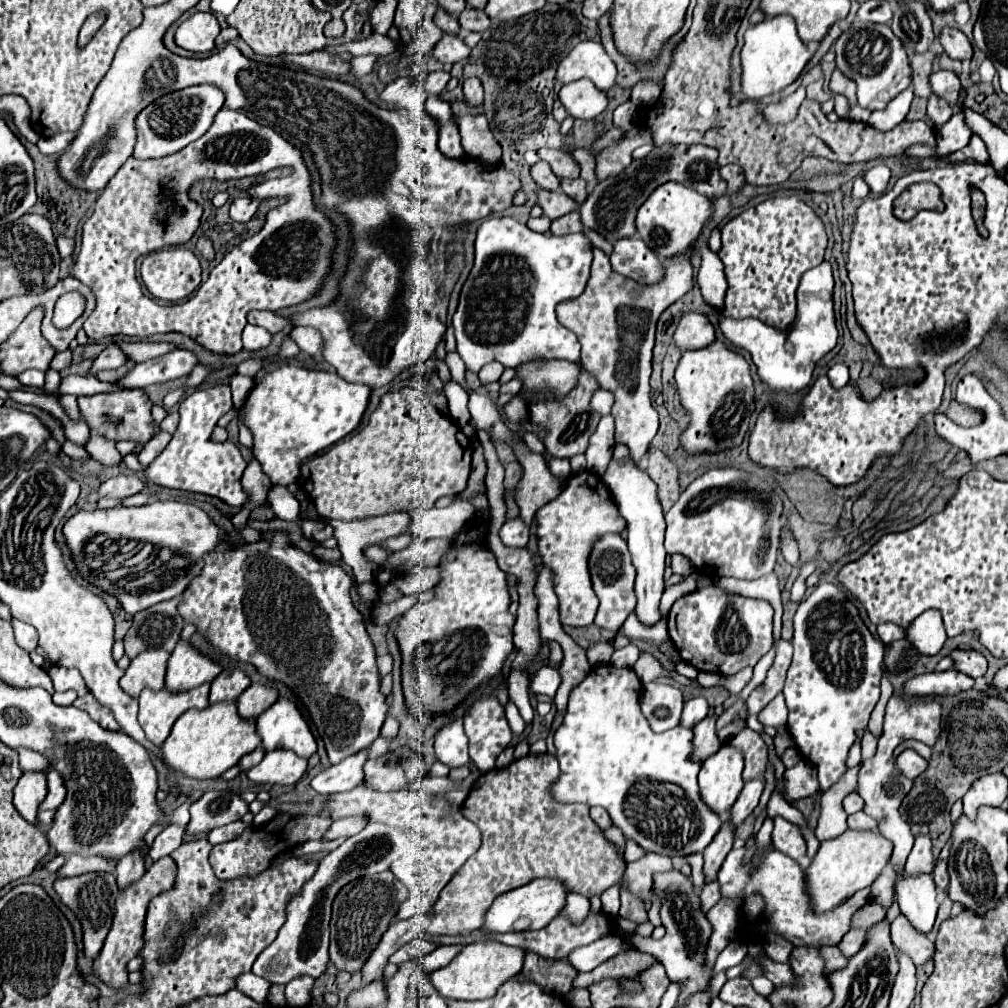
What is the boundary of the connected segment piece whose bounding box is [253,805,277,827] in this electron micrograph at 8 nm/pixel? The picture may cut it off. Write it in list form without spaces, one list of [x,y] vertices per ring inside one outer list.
[[[266,805],[258,814],[254,816],[253,825],[261,826],[274,818],[276,811],[270,806]]]

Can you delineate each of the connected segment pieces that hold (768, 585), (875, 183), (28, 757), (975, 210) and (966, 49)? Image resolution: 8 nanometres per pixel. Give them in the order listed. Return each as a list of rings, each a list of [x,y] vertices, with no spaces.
[[[776,573],[764,575],[756,581],[736,581],[736,579],[718,579],[716,585],[728,593],[738,593],[744,597],[756,597],[766,599],[774,608],[773,637],[774,642],[781,637],[783,605],[781,601],[781,589]]]
[[[874,165],[864,173],[864,181],[868,183],[872,193],[884,193],[890,181],[890,169],[886,165]]]
[[[20,749],[18,755],[20,755],[20,769],[22,771],[42,771],[50,763],[48,757],[44,757],[36,751],[30,751],[30,749]]]
[[[970,187],[970,191],[972,216],[976,227],[978,227],[978,233],[980,233],[982,237],[986,237],[986,235],[988,235],[988,231],[986,231],[986,227],[984,227],[984,212],[986,207],[984,193],[982,193],[980,189],[976,189],[976,187]]]
[[[946,27],[946,29],[942,29],[938,41],[952,59],[958,59],[958,61],[970,61],[972,59],[972,45],[962,31]]]

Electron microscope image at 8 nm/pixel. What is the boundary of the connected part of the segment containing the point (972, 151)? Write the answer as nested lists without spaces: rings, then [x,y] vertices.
[[[974,135],[974,137],[970,139],[970,143],[968,143],[966,147],[962,147],[962,151],[954,151],[954,155],[948,155],[948,157],[942,159],[942,161],[968,161],[968,159],[988,163],[986,145],[984,145],[984,141],[982,141],[978,135]]]

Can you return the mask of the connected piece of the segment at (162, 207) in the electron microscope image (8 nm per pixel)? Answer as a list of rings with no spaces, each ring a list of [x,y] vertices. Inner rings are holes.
[[[222,109],[214,117],[210,131],[206,131],[200,139],[184,147],[174,155],[166,155],[162,159],[130,159],[116,171],[116,175],[108,181],[94,203],[92,217],[84,223],[82,229],[82,249],[76,257],[72,267],[72,275],[80,279],[84,285],[90,287],[96,307],[92,315],[84,321],[84,331],[90,339],[98,341],[102,337],[112,337],[116,333],[128,337],[148,337],[154,333],[168,333],[180,331],[194,337],[206,349],[214,353],[238,353],[242,349],[242,329],[246,325],[246,315],[252,309],[268,309],[276,311],[282,307],[298,305],[304,299],[312,297],[318,289],[322,277],[330,265],[330,249],[334,245],[332,225],[324,217],[322,211],[314,209],[314,201],[310,195],[308,185],[308,171],[302,163],[302,155],[294,149],[286,139],[282,139],[270,127],[262,127],[254,119],[248,119],[242,111]],[[276,167],[290,167],[292,173],[282,177],[280,183],[280,197],[288,197],[286,203],[268,211],[262,229],[252,235],[252,239],[242,241],[230,253],[224,255],[222,263],[210,271],[206,283],[202,283],[186,301],[178,303],[158,303],[142,293],[140,283],[136,281],[136,259],[168,245],[178,245],[184,237],[184,225],[198,225],[200,213],[196,215],[178,215],[178,209],[184,207],[182,195],[188,197],[188,189],[200,179],[216,179],[216,181],[230,181],[242,179],[244,175],[262,175]]]

